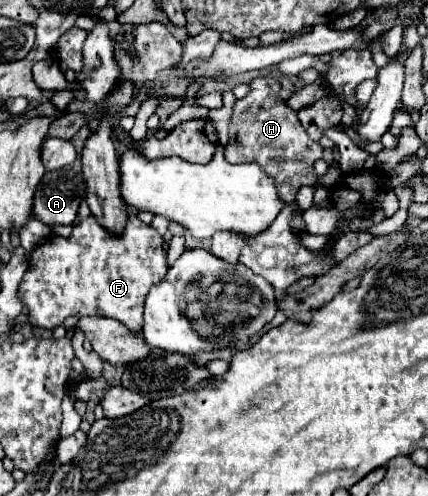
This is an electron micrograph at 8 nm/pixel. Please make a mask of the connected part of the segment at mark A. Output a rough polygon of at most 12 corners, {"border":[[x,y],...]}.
{"border":[[73,167],[47,171],[33,217],[73,225],[87,187]]}

